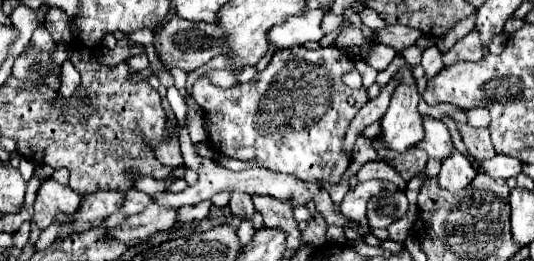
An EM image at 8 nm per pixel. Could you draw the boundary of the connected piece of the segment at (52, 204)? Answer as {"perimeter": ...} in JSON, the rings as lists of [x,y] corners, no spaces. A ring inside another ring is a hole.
{"perimeter":[[[46,180],[36,192],[32,222],[36,222],[40,230],[46,230],[54,222],[56,214],[74,214],[80,206],[80,200],[82,196],[70,186],[58,184],[56,180]]]}

